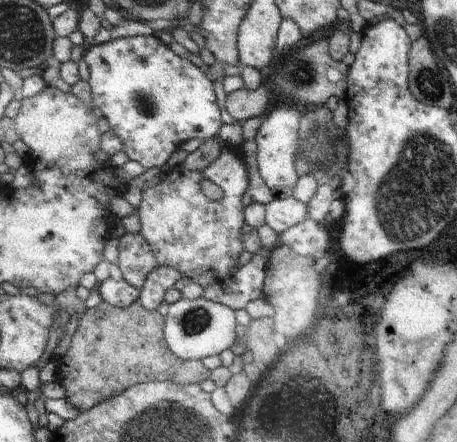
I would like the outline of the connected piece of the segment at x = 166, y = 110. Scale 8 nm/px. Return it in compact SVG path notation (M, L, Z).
M136 35L131 37L120 37L118 39L110 39L110 41L102 44L96 44L86 52L84 52L85 62L89 68L90 84L92 87L92 98L94 99L95 107L99 108L103 113L103 116L107 119L110 129L116 132L116 136L120 136L120 140L124 142L124 152L130 160L139 162L147 168L162 168L166 166L171 159L171 156L176 151L181 149L184 143L196 138L213 138L218 137L218 130L222 128L222 114L220 114L220 108L218 108L218 102L216 102L216 92L214 92L214 84L212 80L206 78L205 72L198 66L195 66L190 60L178 56L168 44L164 44L162 40L159 40L153 35Z

